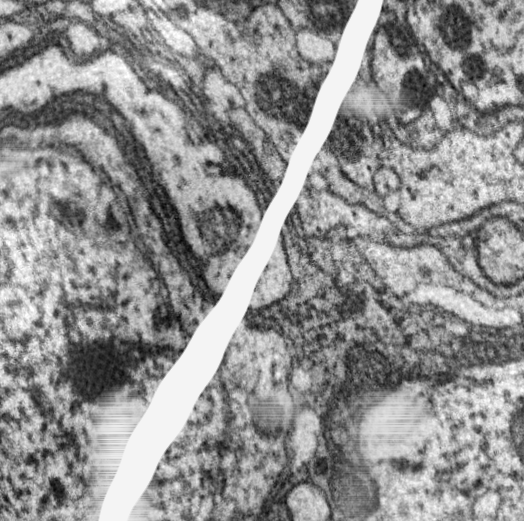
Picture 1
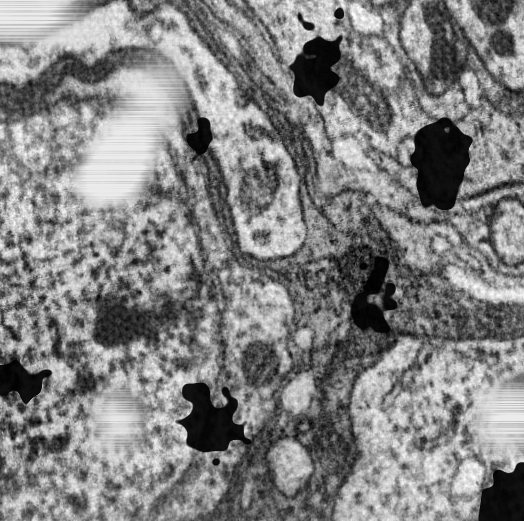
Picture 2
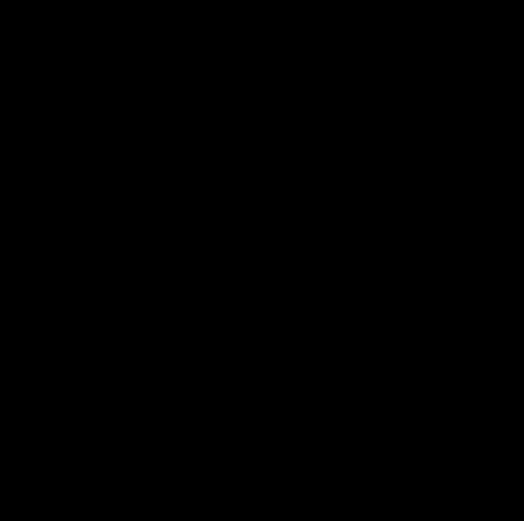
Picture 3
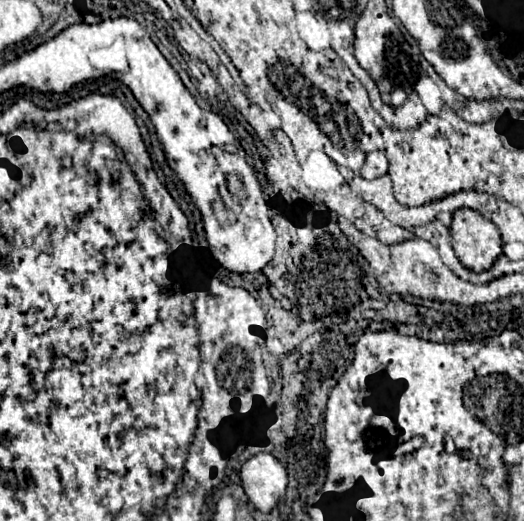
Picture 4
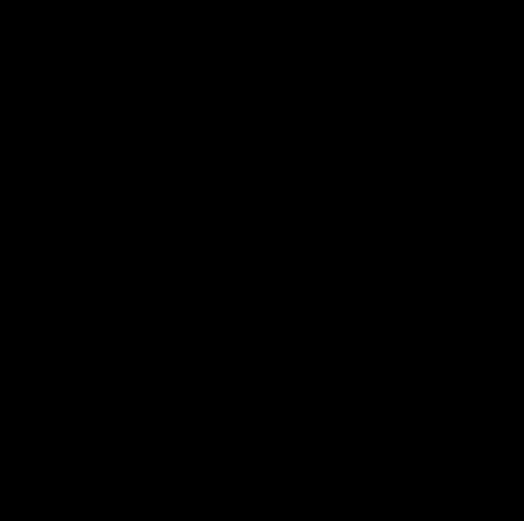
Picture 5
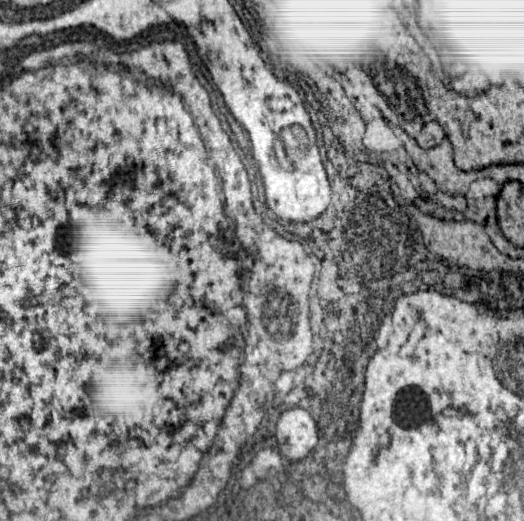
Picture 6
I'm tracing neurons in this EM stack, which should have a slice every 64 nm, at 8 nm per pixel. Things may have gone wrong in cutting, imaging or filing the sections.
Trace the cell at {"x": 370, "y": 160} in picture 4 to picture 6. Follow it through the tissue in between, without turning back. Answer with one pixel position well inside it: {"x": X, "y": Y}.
{"x": 432, "y": 135}

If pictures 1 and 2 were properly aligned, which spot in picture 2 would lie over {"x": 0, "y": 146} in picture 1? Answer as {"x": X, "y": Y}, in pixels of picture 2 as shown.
{"x": 61, "y": 103}

